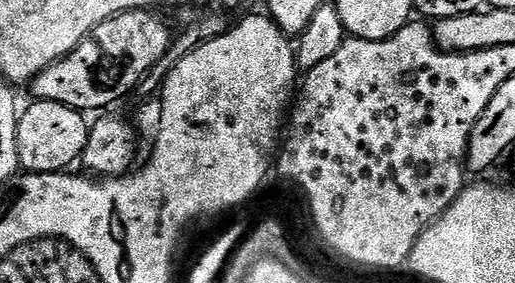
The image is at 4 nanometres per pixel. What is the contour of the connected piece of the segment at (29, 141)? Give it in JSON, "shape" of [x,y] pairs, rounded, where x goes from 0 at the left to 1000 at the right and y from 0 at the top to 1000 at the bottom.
{"shape":[[[83,350],[60,360],[60,378],[35,410],[35,569],[41,601],[70,618],[126,608],[157,565],[171,512],[175,435],[146,378]]]}

